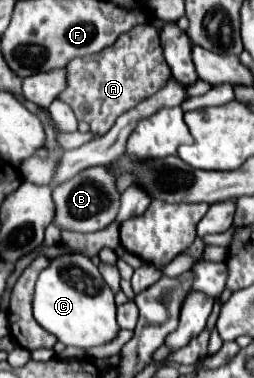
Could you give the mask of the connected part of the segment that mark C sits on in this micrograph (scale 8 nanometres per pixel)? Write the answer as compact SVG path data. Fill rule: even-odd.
M63 254L39 274L33 298L35 320L65 346L93 348L117 338L119 324L115 320L115 296L103 282L97 266L81 254Z

